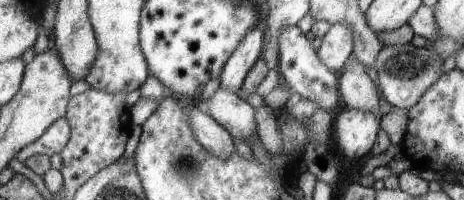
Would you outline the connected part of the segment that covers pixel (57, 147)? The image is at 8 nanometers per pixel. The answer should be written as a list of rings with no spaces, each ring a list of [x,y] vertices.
[[[65,117],[58,120],[42,138],[37,142],[26,146],[17,159],[21,163],[26,163],[31,157],[42,154],[47,156],[55,156],[61,154],[70,143],[72,129],[70,120]]]

